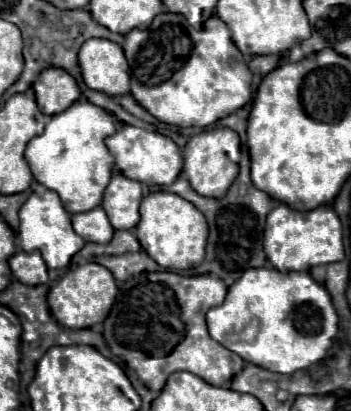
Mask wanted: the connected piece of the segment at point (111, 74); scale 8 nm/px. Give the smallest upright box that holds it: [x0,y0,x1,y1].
[78,39,130,95]

